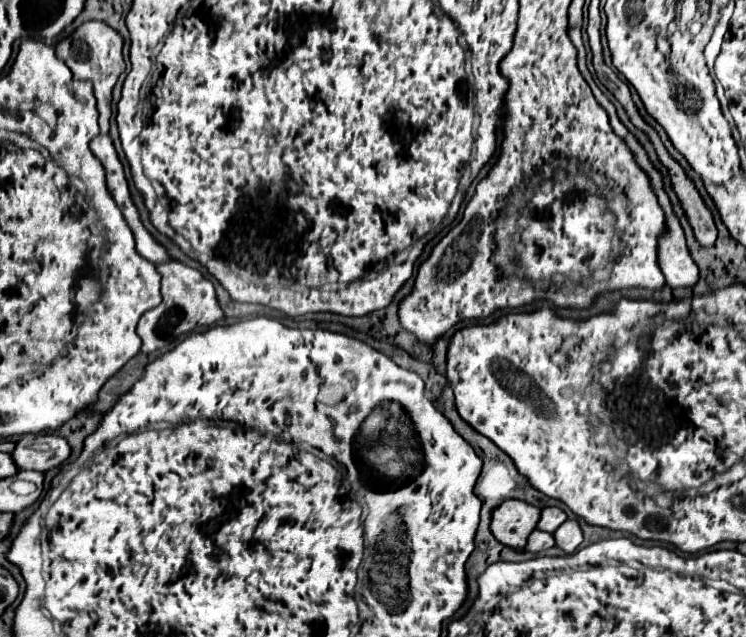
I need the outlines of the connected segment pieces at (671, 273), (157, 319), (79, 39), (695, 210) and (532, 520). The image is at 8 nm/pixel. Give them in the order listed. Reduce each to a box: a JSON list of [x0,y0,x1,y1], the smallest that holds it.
[[655,188,699,288],[137,260,223,354],[57,20,125,134],[669,168,717,246],[491,500,541,548]]

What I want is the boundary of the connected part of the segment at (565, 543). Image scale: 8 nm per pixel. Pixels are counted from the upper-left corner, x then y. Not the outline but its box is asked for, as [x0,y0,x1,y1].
[555,520,583,554]

